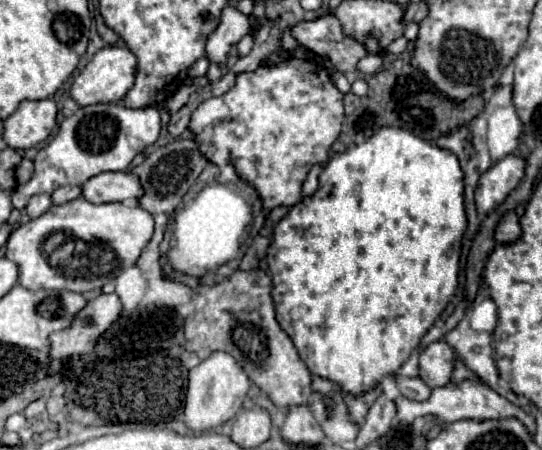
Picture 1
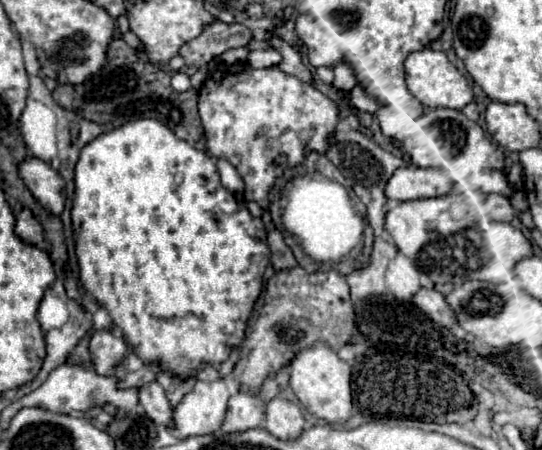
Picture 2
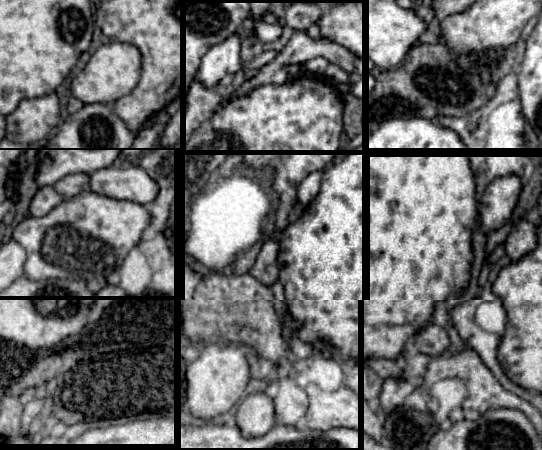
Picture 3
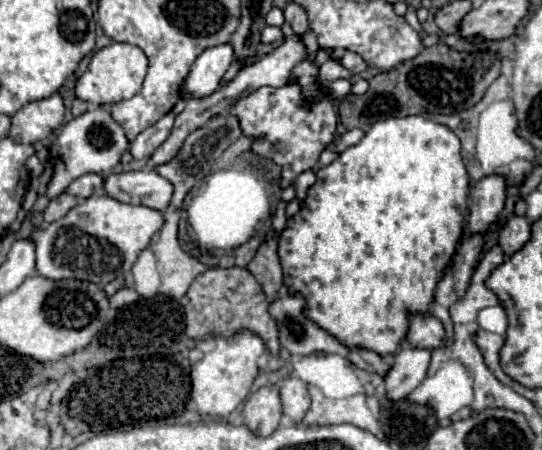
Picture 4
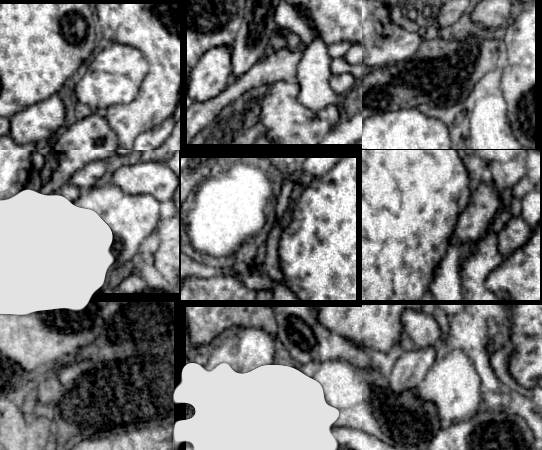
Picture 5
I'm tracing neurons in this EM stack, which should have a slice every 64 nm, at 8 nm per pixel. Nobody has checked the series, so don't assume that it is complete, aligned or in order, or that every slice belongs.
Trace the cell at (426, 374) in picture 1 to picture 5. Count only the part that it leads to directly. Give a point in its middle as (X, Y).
(420, 330)

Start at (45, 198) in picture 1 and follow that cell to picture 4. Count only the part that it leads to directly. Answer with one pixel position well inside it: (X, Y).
(57, 208)

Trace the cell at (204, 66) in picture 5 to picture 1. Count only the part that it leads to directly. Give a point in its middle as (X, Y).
(234, 25)

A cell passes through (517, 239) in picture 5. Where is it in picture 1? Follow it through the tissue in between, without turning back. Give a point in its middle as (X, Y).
(508, 231)

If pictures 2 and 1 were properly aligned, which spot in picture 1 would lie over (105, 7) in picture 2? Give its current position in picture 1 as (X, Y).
(434, 11)

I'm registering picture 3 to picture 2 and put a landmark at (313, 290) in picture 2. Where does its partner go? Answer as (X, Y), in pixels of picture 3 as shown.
(230, 299)

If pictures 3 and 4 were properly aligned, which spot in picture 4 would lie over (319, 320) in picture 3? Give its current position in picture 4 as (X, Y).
(323, 323)

